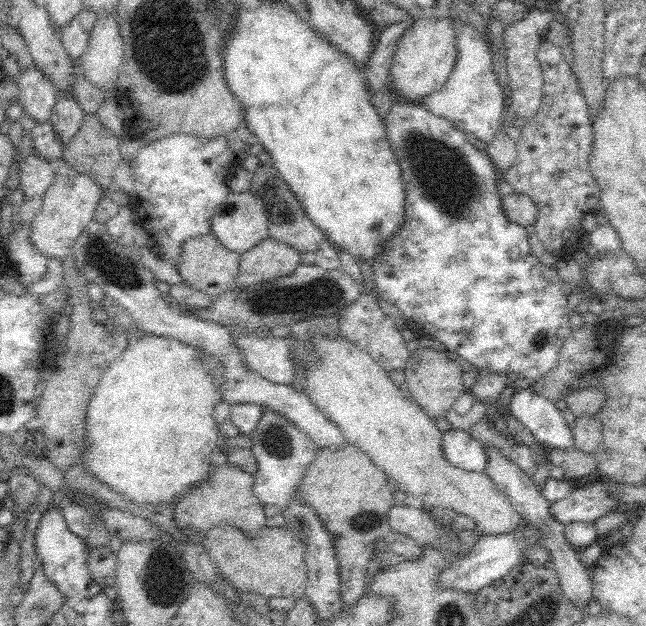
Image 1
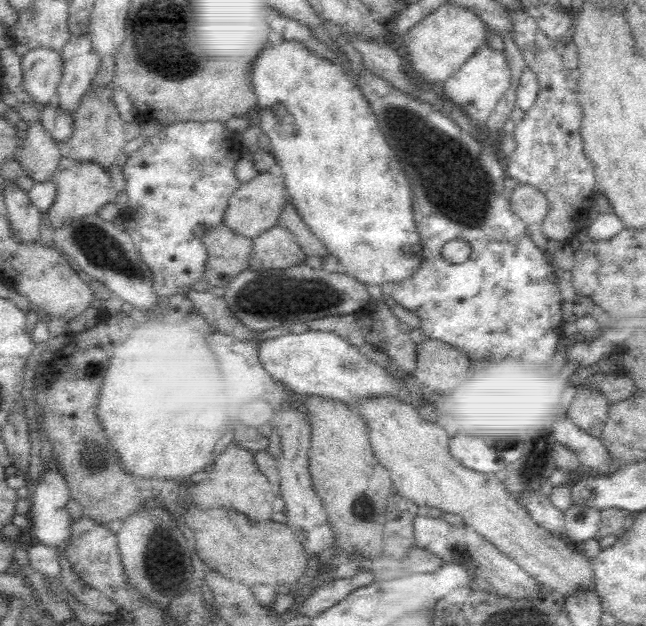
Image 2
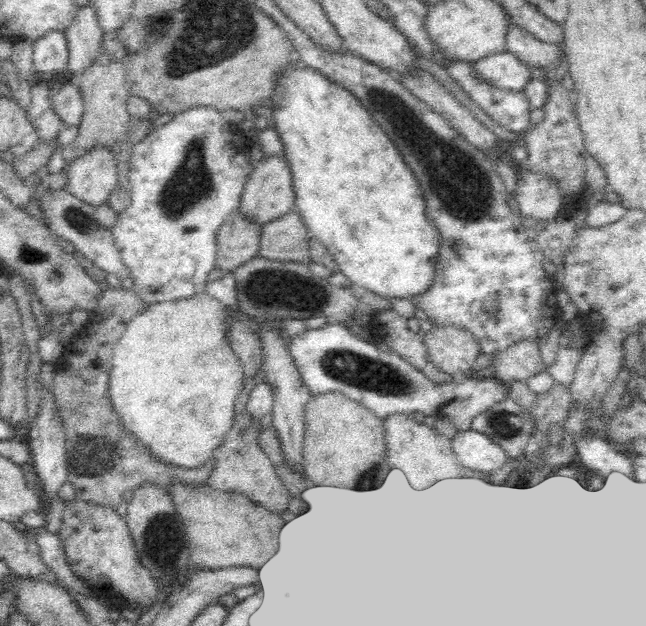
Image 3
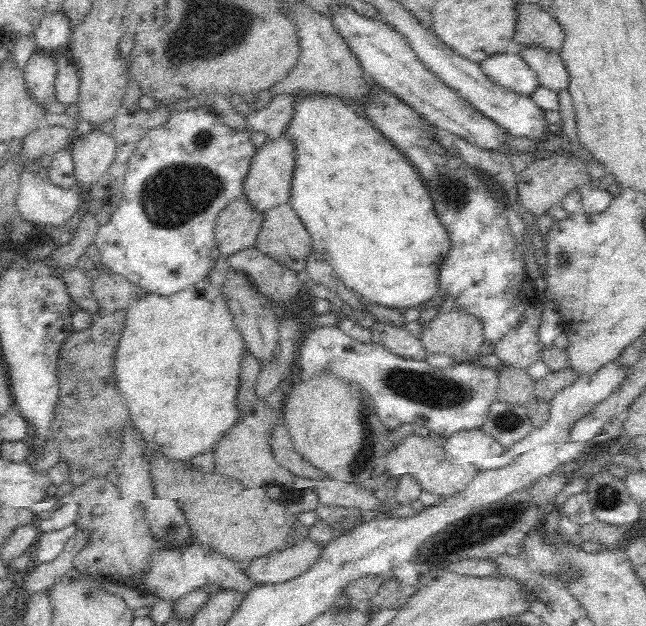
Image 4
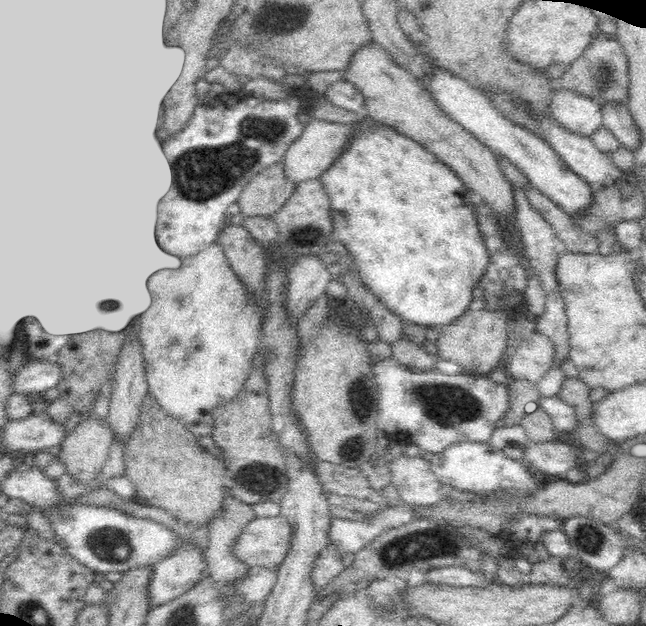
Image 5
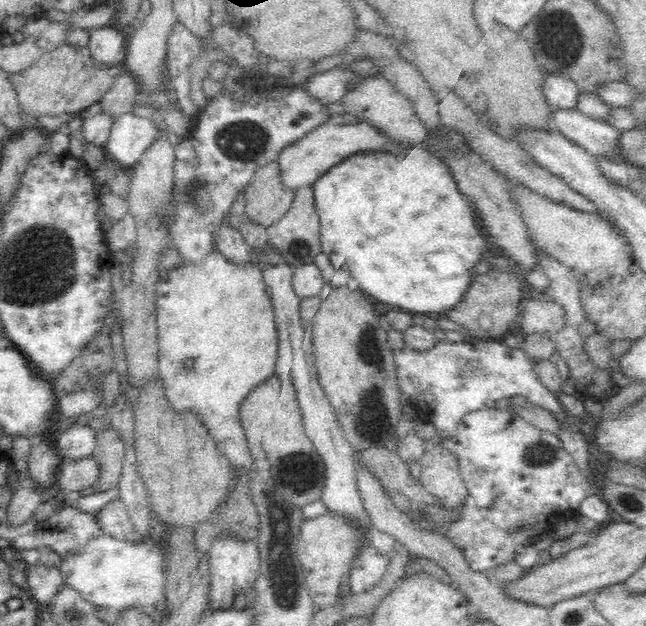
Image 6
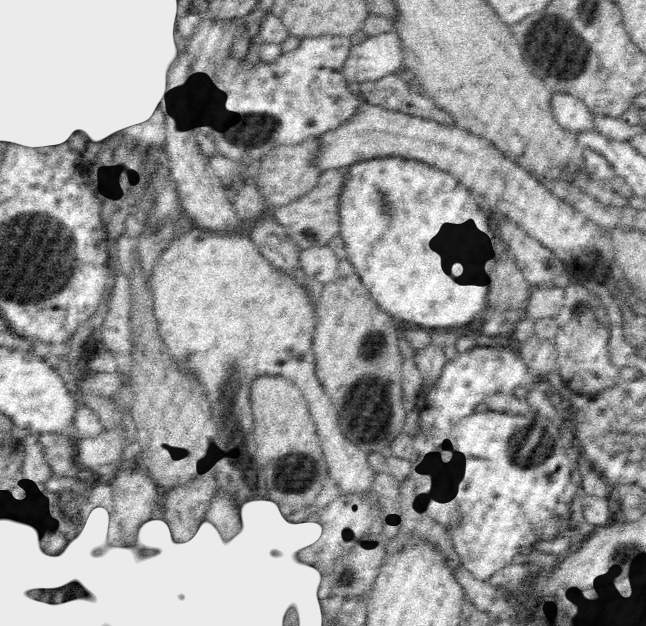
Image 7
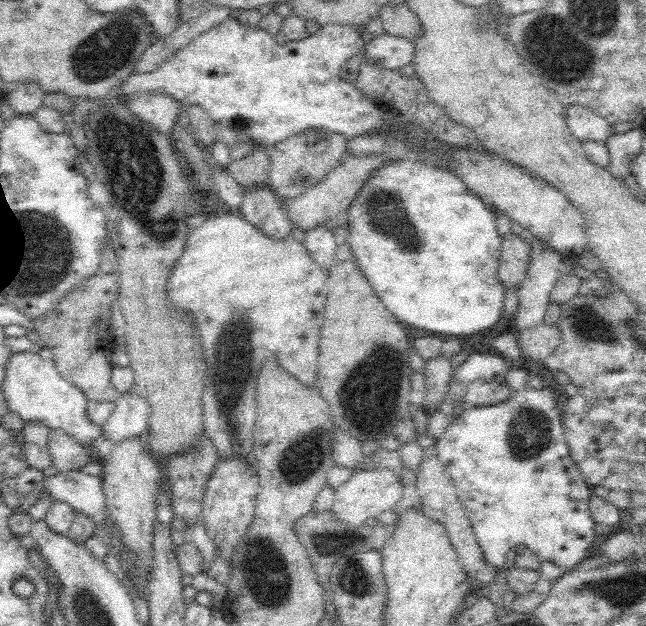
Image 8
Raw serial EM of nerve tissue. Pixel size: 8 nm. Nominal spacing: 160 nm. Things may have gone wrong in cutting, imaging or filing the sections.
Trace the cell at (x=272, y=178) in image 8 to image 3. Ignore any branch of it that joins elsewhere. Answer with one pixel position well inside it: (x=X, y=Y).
(x=239, y=241)

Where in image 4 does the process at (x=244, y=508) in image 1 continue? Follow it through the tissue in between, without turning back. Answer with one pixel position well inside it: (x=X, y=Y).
(x=246, y=451)

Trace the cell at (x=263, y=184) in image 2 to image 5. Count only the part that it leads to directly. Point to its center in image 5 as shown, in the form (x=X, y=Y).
(x=323, y=143)

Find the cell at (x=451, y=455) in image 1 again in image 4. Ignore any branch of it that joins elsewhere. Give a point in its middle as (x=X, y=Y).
(x=472, y=450)

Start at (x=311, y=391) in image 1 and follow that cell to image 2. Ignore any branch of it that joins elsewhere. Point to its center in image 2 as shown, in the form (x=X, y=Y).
(x=418, y=453)

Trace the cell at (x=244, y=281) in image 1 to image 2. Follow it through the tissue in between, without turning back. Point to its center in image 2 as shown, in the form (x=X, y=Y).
(x=275, y=249)

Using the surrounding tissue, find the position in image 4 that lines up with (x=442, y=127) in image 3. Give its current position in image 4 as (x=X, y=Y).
(x=432, y=128)

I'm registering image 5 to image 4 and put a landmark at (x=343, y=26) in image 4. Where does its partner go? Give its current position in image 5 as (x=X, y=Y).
(x=388, y=39)

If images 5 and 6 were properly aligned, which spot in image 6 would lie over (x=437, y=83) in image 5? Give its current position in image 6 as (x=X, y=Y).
(x=409, y=76)

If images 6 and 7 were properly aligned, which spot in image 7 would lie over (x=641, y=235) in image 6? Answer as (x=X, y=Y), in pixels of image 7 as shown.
(x=630, y=232)

